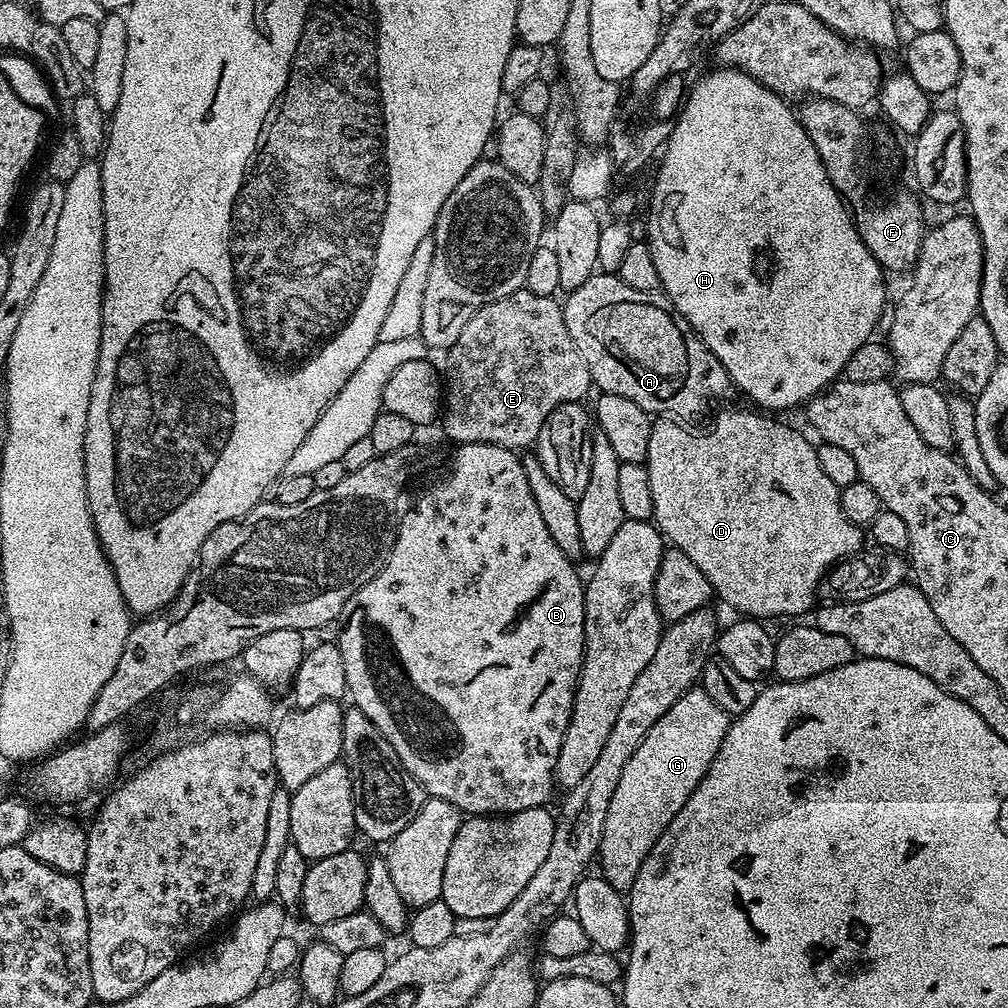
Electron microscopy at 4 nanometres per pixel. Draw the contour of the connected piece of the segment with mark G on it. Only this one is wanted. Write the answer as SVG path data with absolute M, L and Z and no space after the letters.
M693 686L689 692L682 694L682 698L678 698L678 702L674 702L674 706L670 706L670 710L666 710L666 714L662 714L662 718L658 718L654 726L650 726L650 734L646 734L638 750L630 754L630 762L626 762L622 778L618 778L618 790L614 790L614 798L610 798L610 810L606 810L606 826L602 830L598 853L599 871L604 880L614 886L614 890L626 894L632 889L646 854L650 854L654 842L658 842L666 826L674 822L678 810L686 806L690 794L698 782L702 782L706 770L714 762L718 746L722 746L722 738L726 738L728 733L729 723L730 717L722 710L722 706L715 704L703 688Z

